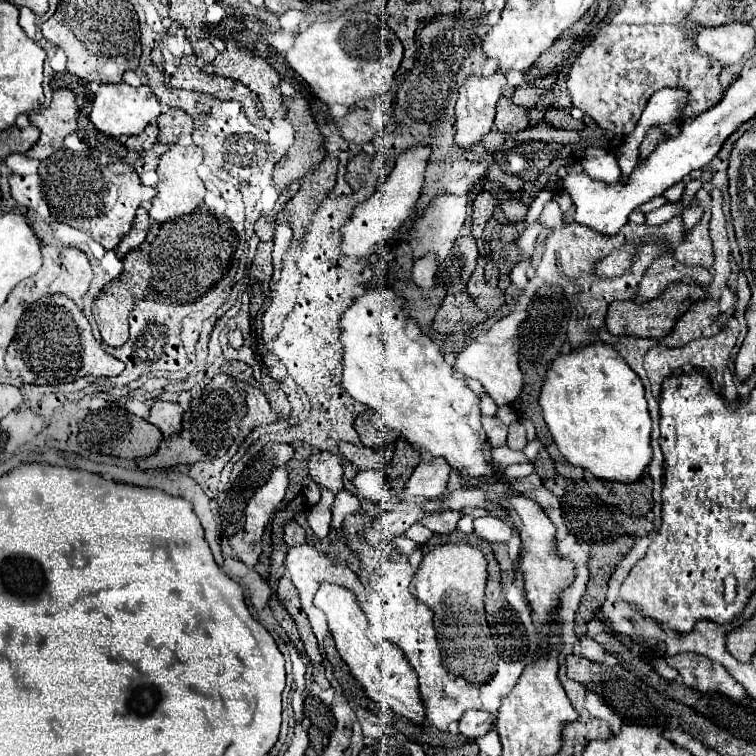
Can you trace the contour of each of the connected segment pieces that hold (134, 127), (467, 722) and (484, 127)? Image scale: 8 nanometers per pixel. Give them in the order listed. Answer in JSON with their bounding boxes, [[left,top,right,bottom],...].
[[90,83,162,137],[458,709,492,739],[454,73,506,149]]

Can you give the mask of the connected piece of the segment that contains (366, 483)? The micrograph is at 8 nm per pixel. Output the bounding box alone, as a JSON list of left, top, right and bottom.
[354,471,392,503]

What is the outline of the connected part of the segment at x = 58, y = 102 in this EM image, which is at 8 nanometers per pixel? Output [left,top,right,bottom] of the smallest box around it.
[26,89,78,159]

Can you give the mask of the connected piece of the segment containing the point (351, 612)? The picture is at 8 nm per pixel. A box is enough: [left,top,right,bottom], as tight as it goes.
[314,583,424,725]

